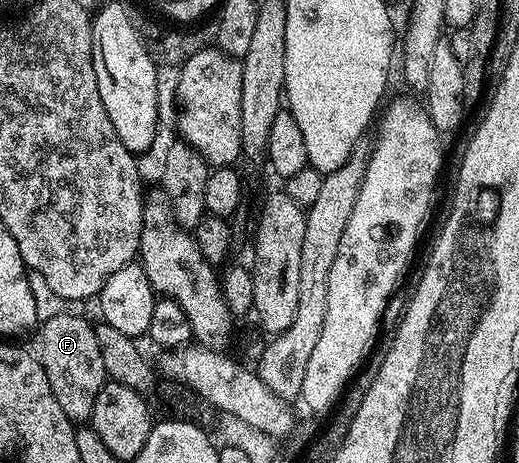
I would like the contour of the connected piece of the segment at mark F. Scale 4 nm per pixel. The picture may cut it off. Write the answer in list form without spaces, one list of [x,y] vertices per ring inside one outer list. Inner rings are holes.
[[[82,314],[58,315],[42,320],[39,331],[39,364],[45,369],[45,377],[49,377],[49,389],[53,389],[53,397],[57,397],[57,405],[65,409],[65,417],[71,419],[72,424],[83,425],[90,420],[93,405],[97,401],[97,393],[101,393],[103,384],[108,382],[105,361],[101,361],[101,345],[95,336],[92,320],[82,319]]]

